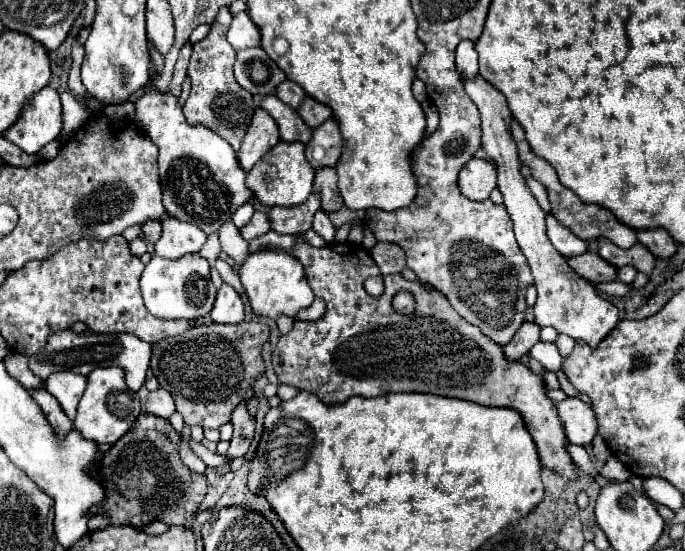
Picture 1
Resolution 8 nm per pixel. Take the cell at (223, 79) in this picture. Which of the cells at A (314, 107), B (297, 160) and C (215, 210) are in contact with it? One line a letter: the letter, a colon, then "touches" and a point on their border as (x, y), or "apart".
A: apart
B: apart
C: touches (208, 129)

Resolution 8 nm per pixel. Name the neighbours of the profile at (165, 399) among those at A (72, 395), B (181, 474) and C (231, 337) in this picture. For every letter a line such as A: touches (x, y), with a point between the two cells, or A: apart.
A: apart
B: touches (155, 415)
C: touches (171, 396)

